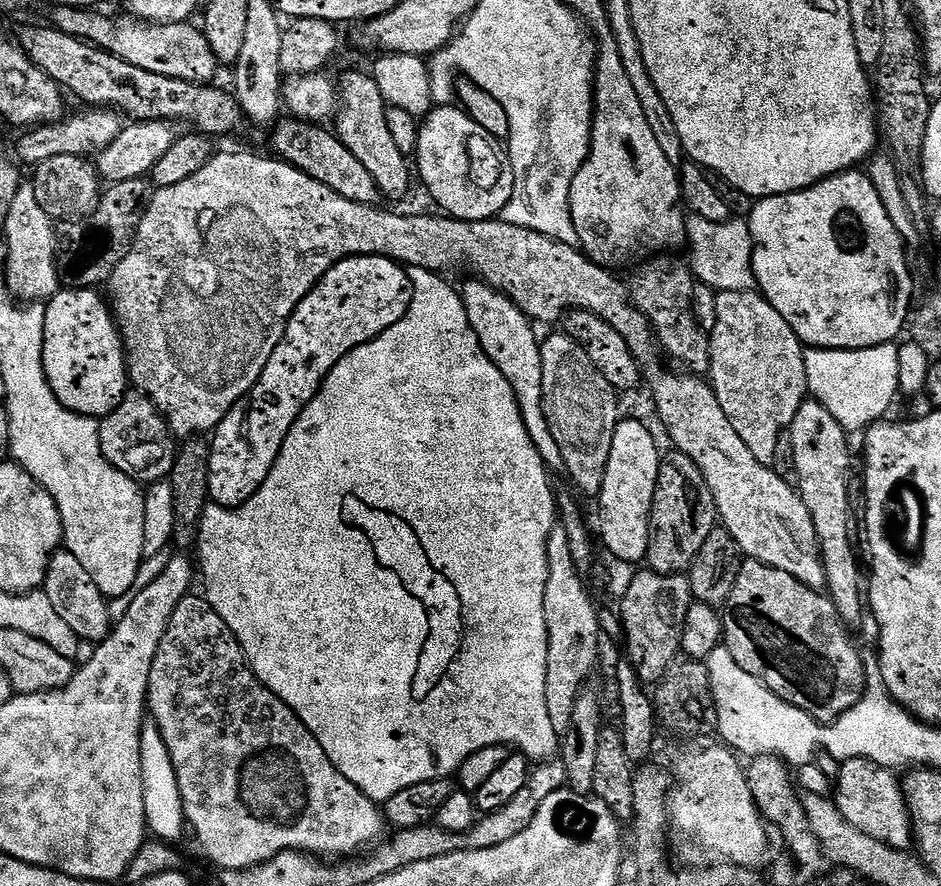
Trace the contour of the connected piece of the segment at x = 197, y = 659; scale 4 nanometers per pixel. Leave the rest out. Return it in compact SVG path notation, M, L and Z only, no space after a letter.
M189 594L182 598L182 602L178 602L178 610L174 610L170 626L166 626L166 634L162 634L158 654L150 670L146 708L151 719L155 720L156 725L162 730L162 738L166 738L166 750L170 750L174 774L178 774L178 790L182 790L182 806L187 827L191 831L192 828L196 831L196 840L200 843L201 850L217 864L217 869L253 868L283 852L306 852L313 858L348 858L364 850L359 848L364 848L367 844L375 845L381 839L380 831L386 828L386 816L381 805L370 799L362 790L358 790L358 786L354 786L350 778L346 778L336 769L334 762L330 762L326 750L318 746L318 738L314 738L314 734L306 730L302 718L298 718L298 714L294 714L294 710L290 710L290 706L286 706L286 702L282 702L278 694L271 692L257 678L230 626L222 622L214 606L210 606L210 602L203 595Z

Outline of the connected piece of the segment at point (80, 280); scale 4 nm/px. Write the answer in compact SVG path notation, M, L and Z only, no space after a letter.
M139 176L126 182L108 184L100 193L100 204L88 216L81 216L71 222L59 225L56 233L56 273L64 288L95 288L100 284L107 285L112 279L114 270L126 258L136 241L138 226L142 226L144 211L148 209L148 201L154 191L151 179Z

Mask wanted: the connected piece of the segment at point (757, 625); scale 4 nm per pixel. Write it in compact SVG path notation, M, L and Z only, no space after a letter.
M745 559L738 570L738 582L734 582L734 590L728 599L726 612L730 618L725 619L724 622L723 647L730 650L734 662L738 662L738 666L742 666L742 670L746 670L746 674L754 674L754 678L758 678L758 682L762 682L775 696L782 698L790 706L798 706L798 710L810 714L813 720L835 722L842 714L846 714L846 710L853 708L863 698L866 687L864 657L861 649L856 649L856 644L852 641L851 634L848 633L851 632L849 625L845 624L844 619L838 614L838 606L834 606L834 602L823 591L798 582L798 578L794 578L794 574L786 574L786 570L778 570L774 566L763 564L757 560Z

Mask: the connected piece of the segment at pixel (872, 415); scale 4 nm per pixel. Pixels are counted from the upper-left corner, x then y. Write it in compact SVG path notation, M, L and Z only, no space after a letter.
M895 343L863 348L862 350L842 350L841 348L808 348L804 354L806 378L811 399L818 401L844 427L845 432L863 433L873 424L883 421L888 407L895 402L900 392L898 382L898 347Z

